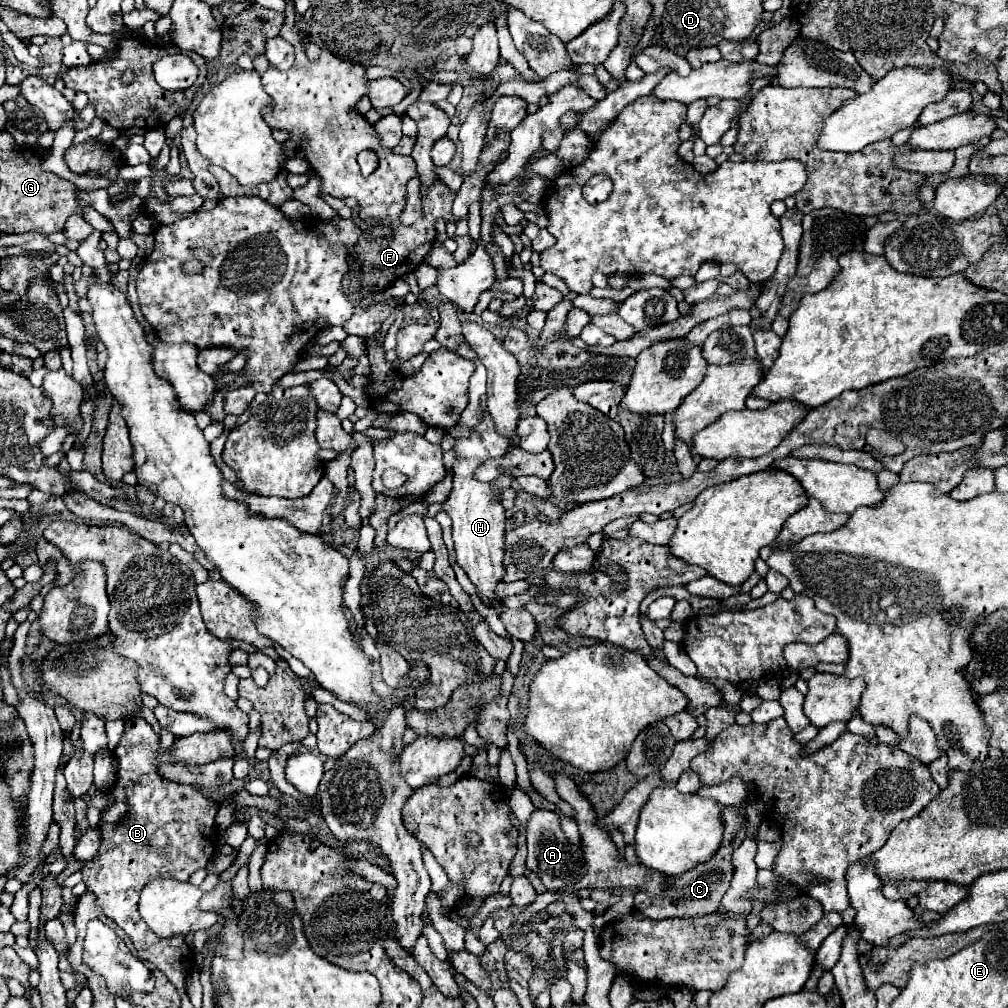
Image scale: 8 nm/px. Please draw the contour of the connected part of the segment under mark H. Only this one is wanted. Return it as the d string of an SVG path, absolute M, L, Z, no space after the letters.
M486 394L481 396L480 409L482 417L480 421L470 429L468 437L458 437L456 439L456 461L452 465L454 473L454 487L446 503L442 505L430 505L428 515L436 515L440 509L444 509L450 519L452 519L452 539L454 539L454 551L456 551L456 561L458 565L466 571L468 579L476 585L476 589L482 593L482 597L496 599L494 587L504 575L502 567L502 555L504 555L504 529L506 529L506 511L500 503L500 493L512 485L512 477L508 473L502 473L502 477L482 483L474 477L476 469L486 463L488 459L496 459L508 453L512 439L506 435L500 435L496 431L496 425L492 421L492 415L488 413L486 407Z

